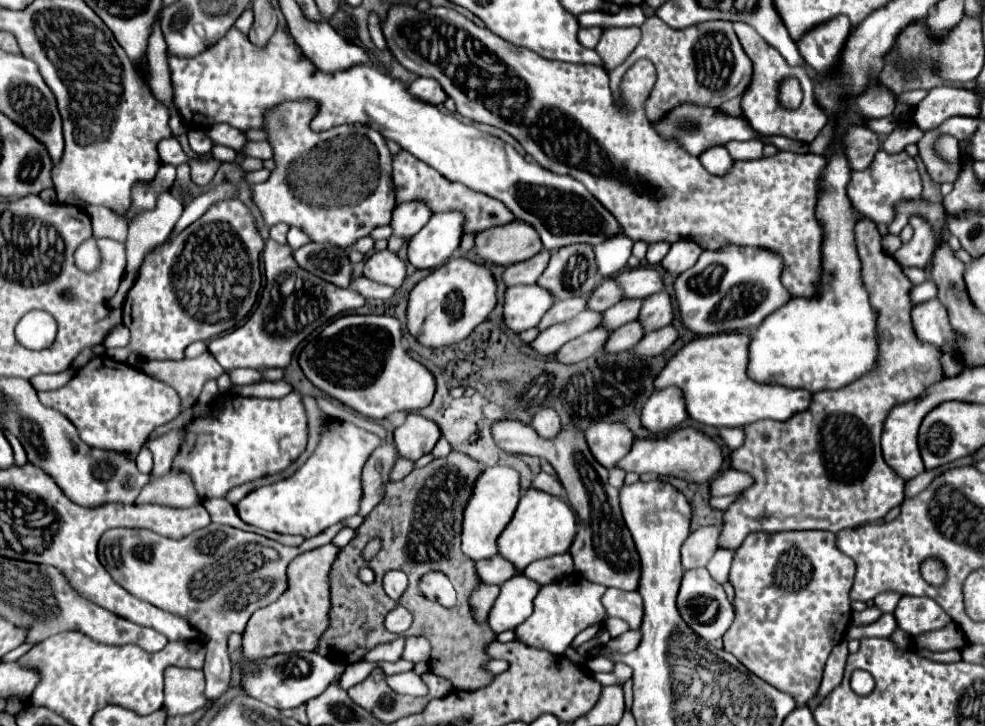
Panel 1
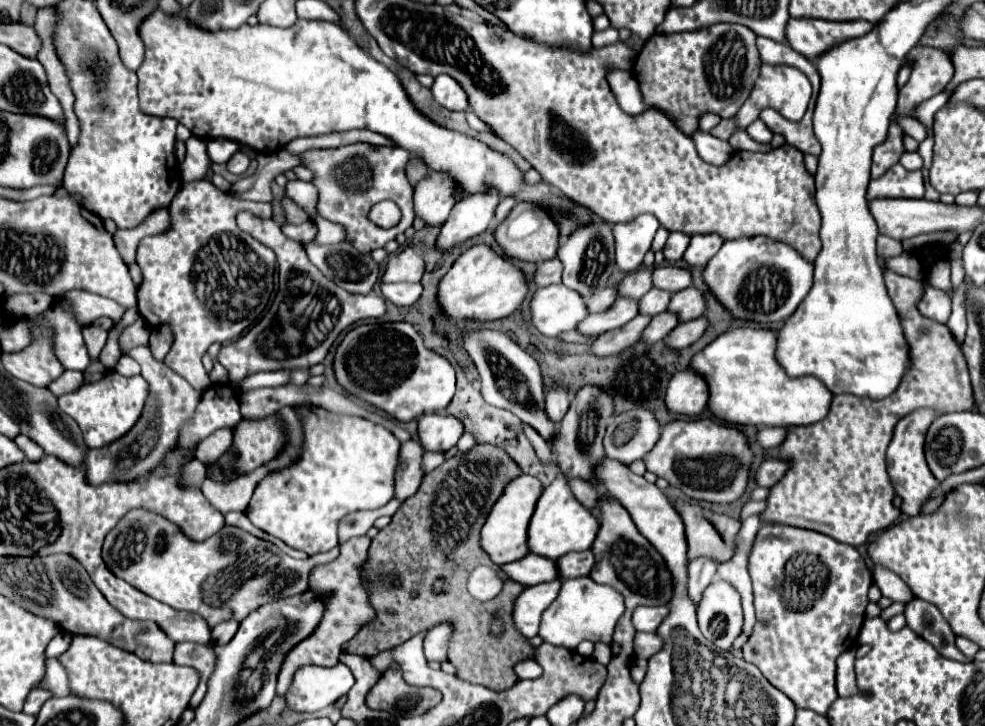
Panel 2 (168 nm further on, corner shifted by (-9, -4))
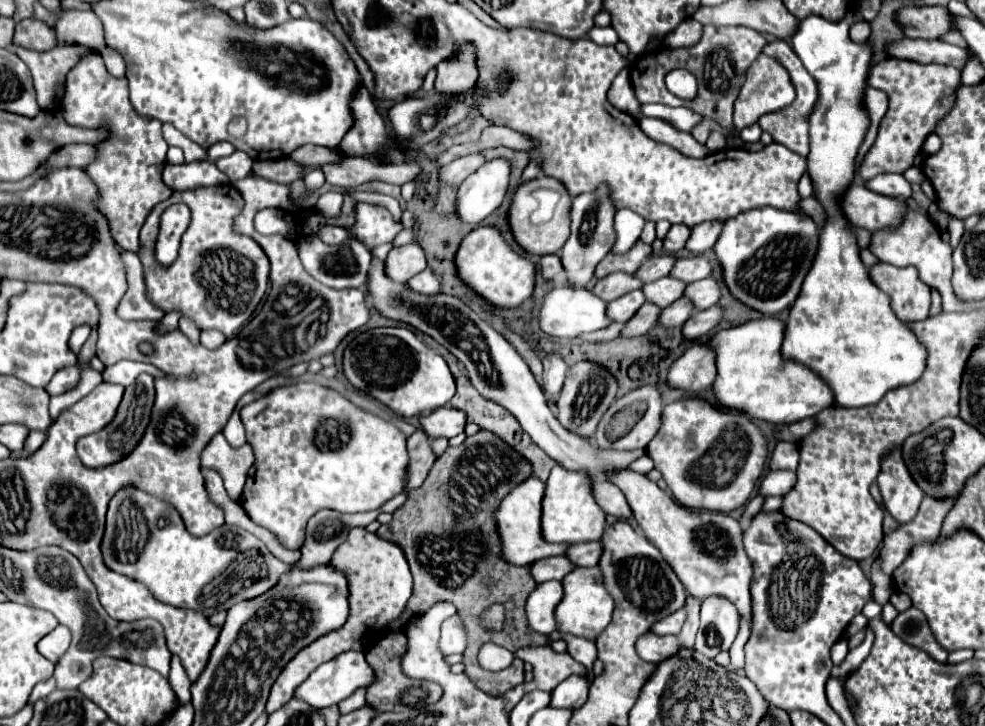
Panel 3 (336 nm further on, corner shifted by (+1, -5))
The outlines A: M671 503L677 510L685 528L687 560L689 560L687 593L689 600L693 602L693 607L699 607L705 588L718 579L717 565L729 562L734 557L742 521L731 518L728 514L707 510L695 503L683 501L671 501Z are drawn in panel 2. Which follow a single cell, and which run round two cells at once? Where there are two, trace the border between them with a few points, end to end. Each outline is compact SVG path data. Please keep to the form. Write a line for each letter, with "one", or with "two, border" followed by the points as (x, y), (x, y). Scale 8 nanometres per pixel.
A: two, border (689, 561), (695, 557), (705, 556), (717, 564)

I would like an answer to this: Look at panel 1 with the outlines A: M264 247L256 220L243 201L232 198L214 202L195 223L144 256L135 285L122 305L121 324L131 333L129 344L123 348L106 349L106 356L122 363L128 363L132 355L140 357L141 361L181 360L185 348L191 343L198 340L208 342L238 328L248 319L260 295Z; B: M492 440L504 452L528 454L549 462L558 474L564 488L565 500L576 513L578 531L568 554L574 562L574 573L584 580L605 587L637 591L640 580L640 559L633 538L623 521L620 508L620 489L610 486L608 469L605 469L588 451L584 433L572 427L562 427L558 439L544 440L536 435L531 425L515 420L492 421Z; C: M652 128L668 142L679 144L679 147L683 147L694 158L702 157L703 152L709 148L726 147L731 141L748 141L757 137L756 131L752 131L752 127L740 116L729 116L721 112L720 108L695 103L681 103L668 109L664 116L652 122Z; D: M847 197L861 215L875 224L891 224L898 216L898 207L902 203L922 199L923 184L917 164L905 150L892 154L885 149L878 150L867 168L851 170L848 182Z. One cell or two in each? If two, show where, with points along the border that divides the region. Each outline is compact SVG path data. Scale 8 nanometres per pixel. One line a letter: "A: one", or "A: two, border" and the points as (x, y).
A: one
B: one
C: one
D: one

